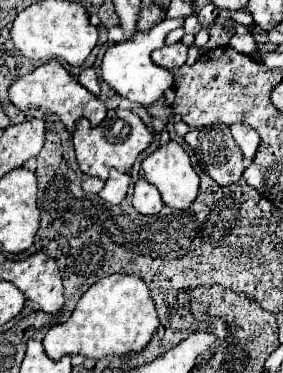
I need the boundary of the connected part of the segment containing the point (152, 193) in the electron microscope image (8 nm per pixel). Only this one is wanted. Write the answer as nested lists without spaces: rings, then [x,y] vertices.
[[[140,178],[136,184],[134,184],[134,196],[132,196],[132,204],[136,208],[136,212],[140,214],[158,214],[160,208],[164,206],[158,190],[154,184],[150,184],[146,178]]]

